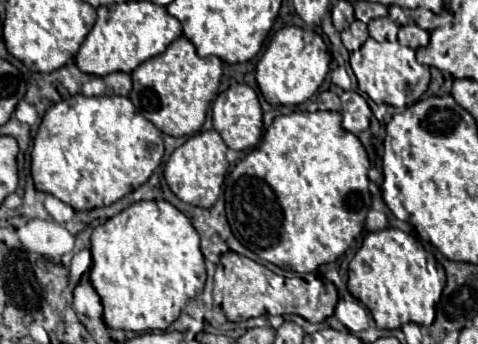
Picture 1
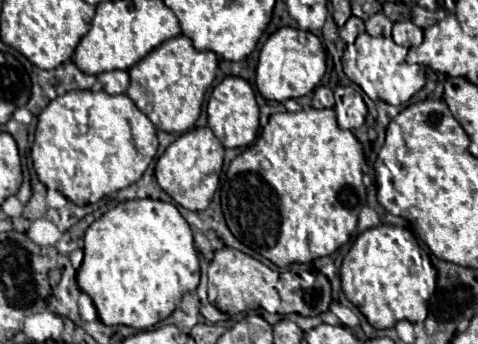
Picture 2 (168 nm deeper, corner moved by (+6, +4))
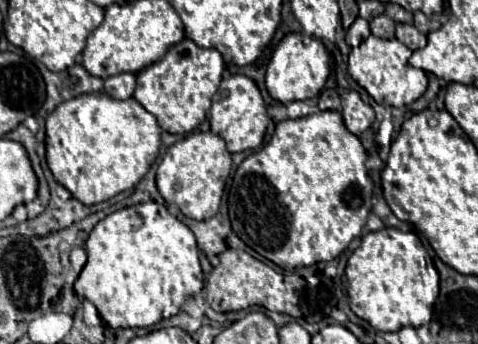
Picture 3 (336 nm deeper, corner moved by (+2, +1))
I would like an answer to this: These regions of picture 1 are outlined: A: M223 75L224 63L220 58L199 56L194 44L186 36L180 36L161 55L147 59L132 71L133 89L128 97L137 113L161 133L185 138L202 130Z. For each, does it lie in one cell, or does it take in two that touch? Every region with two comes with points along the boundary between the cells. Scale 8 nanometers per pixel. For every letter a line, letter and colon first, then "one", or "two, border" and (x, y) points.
A: one

